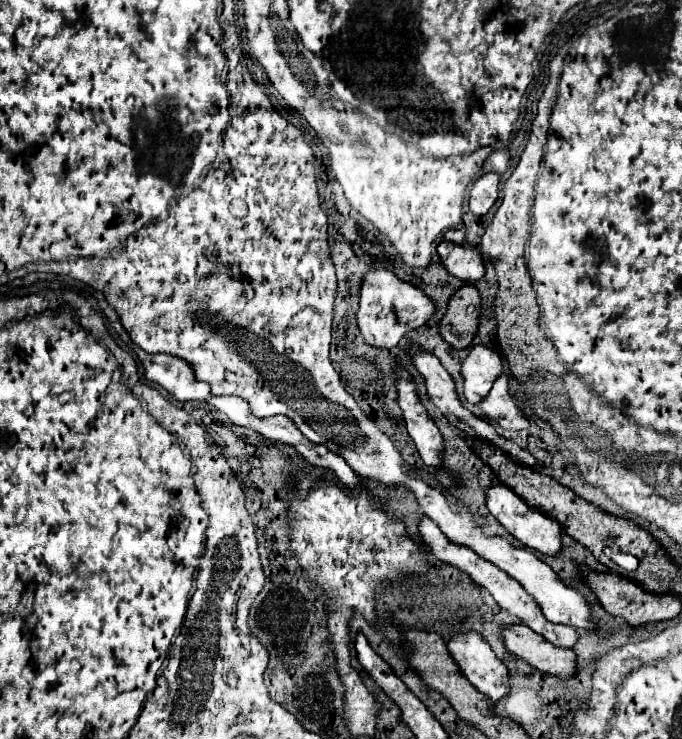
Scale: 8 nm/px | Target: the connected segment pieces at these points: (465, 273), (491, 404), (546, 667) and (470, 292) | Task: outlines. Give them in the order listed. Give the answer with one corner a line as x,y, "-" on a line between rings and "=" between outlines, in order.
442,241
438,245
438,255
442,265
448,269
448,273
466,283
474,283
484,277
484,261
480,253
476,253
466,245
454,245
=
500,375
490,393
480,401
480,411
490,417
490,419
496,419
496,423
502,427
502,429
510,429
510,431
518,431
518,429
524,429
528,427
528,421
524,417
524,413
516,407
514,399
510,397
508,393
508,377
506,375
=
500,625
500,635
508,653
522,657
538,671
564,675
564,679
568,679
576,667
576,655
572,649
548,643
526,625
=
462,285
448,301
446,313
440,319
440,335
454,349
464,349
472,343
480,315
480,295
472,285

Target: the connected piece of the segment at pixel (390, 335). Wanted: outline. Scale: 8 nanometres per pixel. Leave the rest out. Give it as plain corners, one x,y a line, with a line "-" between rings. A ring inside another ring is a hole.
370,269
360,287
360,307
356,313
358,329
366,345
378,349
392,349
398,341
412,329
426,323
428,317
436,311
434,303
414,285
398,279
388,269

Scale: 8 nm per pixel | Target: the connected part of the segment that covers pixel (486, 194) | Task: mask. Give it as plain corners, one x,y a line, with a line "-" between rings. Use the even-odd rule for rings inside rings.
486,173
476,181
476,187
472,189
472,197
470,197
470,211
474,215
486,215
490,211
490,207
496,203
498,199
498,175
496,173

